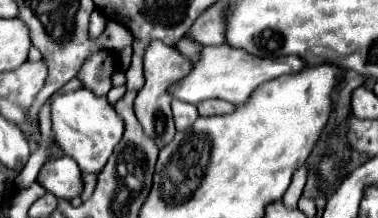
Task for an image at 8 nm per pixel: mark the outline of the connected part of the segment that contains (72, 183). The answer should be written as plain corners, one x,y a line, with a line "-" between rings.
55,156
47,160
37,176
37,182
57,198
67,198
67,200
79,196
79,192
83,190
81,172
75,160
69,156
61,156
61,158

